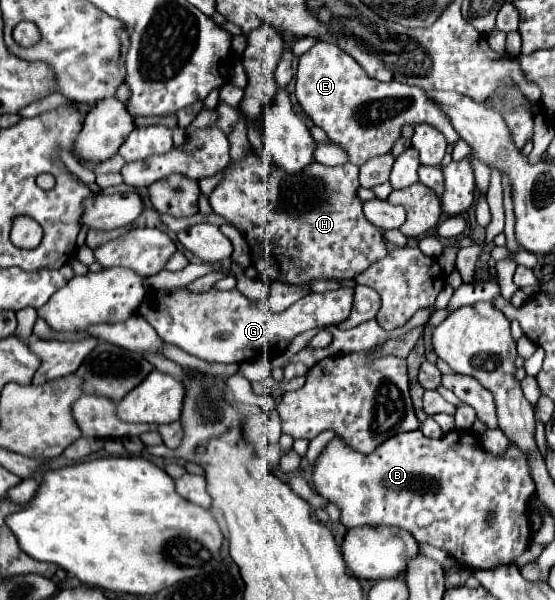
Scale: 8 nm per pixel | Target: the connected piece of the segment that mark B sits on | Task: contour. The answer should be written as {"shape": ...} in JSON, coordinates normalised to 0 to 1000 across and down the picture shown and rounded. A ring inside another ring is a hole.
{"shape":[[[757,717],[728,720],[685,740],[667,760],[652,760],[627,747],[613,730],[602,730],[569,770],[566,813],[580,830],[613,847],[613,873],[620,873],[620,880],[728,880],[753,903],[807,920],[822,937],[843,947],[930,940],[959,903],[951,830],[966,813],[959,807],[959,790],[951,787],[951,760],[944,760],[944,753],[923,737],[908,757],[886,760],[843,717],[814,717],[796,730],[771,730]],[[879,853],[890,853],[886,873],[876,873]]]}

